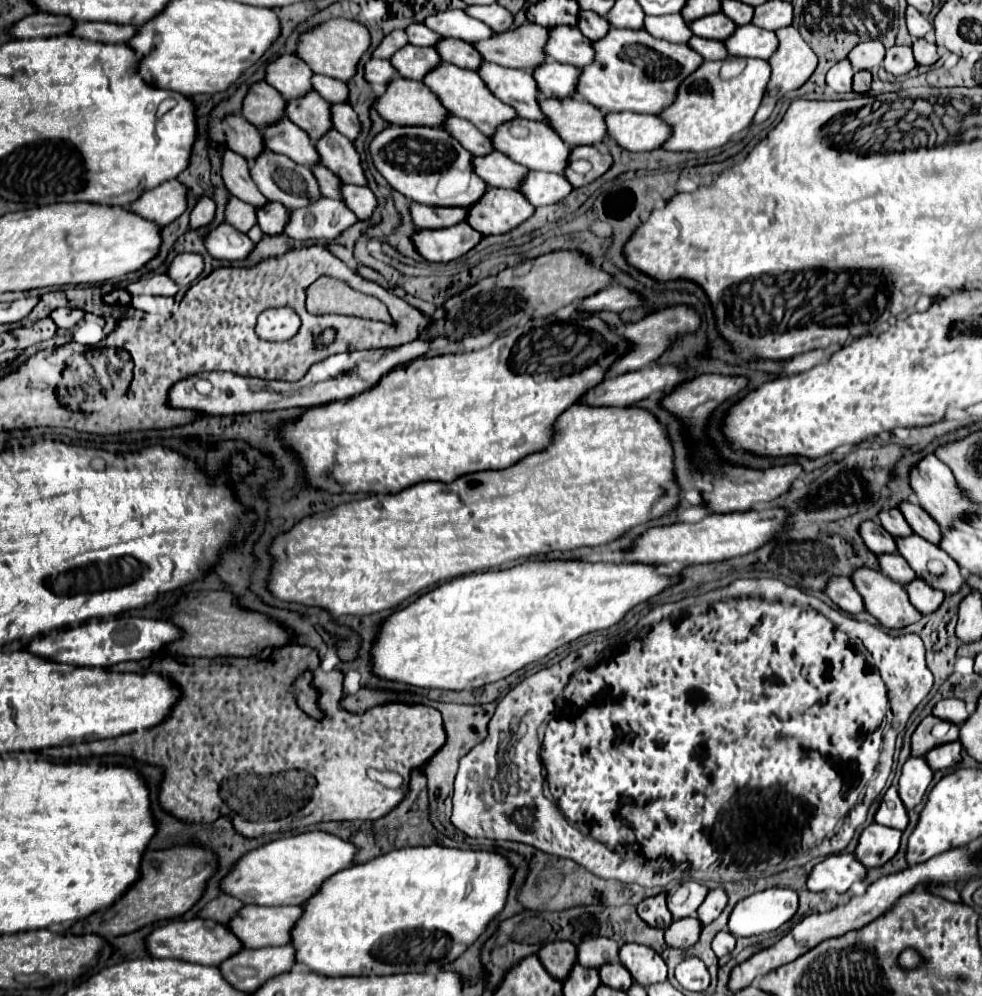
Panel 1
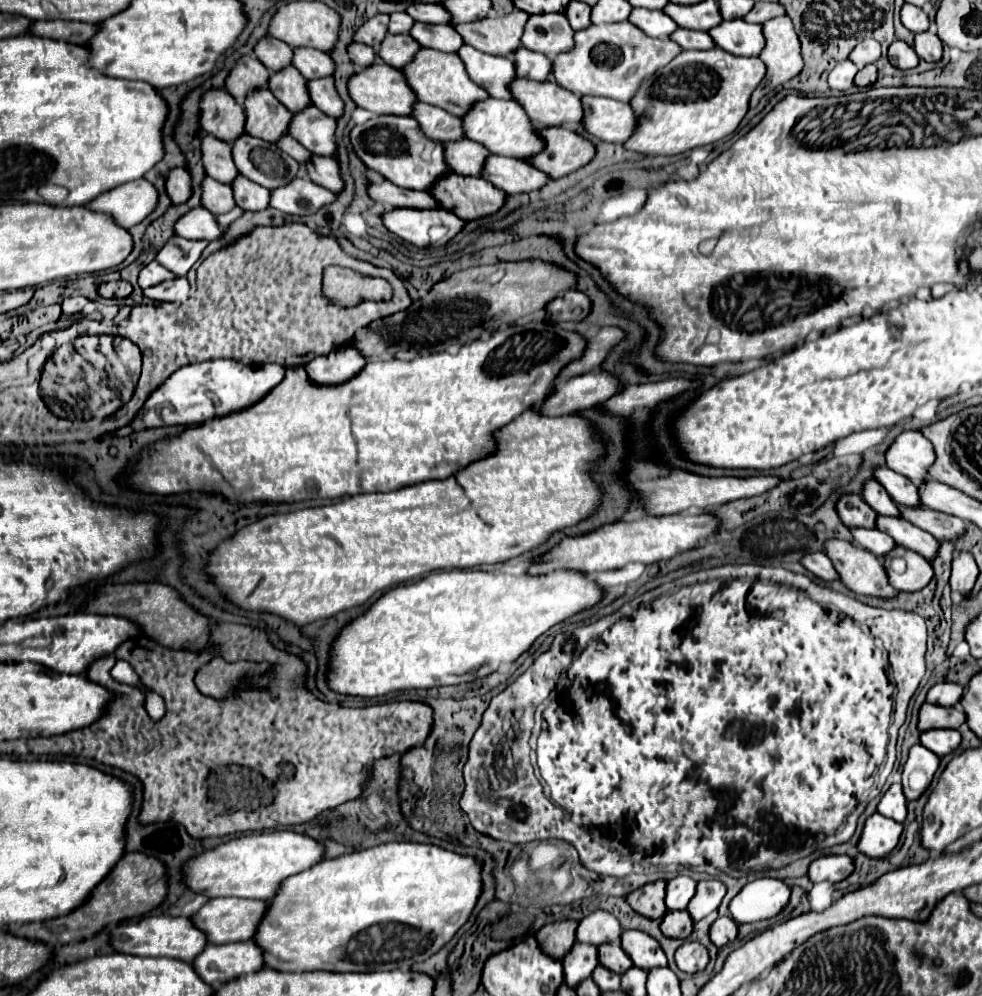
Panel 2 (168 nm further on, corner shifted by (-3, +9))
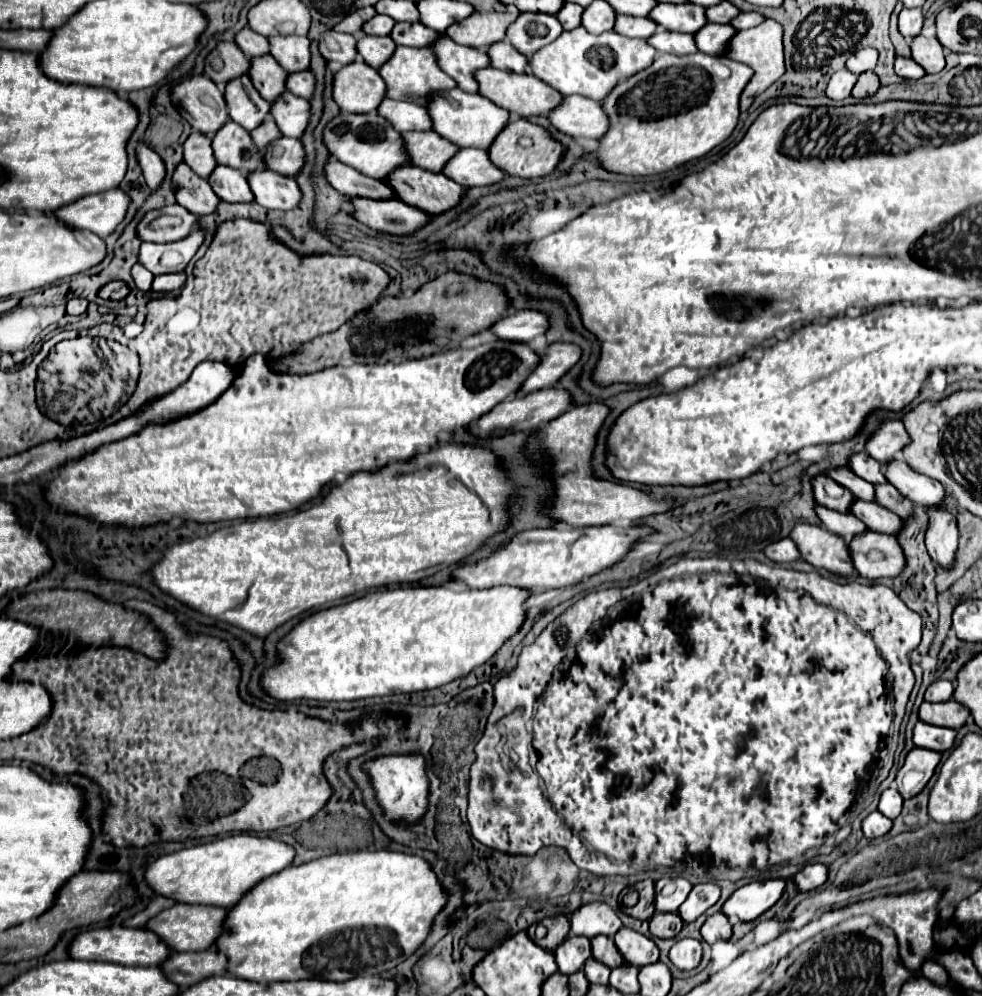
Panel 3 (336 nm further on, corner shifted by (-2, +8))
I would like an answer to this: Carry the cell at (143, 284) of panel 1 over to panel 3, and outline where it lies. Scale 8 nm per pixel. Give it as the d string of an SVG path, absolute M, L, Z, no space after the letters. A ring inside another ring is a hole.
M135 263L131 267L131 277L135 281L135 285L141 289L141 291L149 291L151 289L151 281L153 281L153 273L147 271L141 263Z

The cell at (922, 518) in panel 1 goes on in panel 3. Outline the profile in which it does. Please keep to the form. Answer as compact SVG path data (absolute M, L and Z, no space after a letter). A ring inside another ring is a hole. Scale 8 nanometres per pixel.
M865 451L853 453L849 457L849 467L855 471L855 475L863 477L869 483L887 483L887 479L883 477L879 461L875 461L873 457L869 457Z

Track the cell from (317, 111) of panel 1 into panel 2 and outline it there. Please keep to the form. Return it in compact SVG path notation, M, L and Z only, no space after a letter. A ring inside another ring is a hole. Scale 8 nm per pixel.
M294 66L272 74L268 88L292 114L312 106L312 98L308 96L308 80L304 80Z

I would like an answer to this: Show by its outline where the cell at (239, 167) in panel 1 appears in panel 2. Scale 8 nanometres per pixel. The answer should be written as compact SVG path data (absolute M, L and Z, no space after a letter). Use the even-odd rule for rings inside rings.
M204 136L202 140L202 160L206 174L222 184L232 184L240 174L232 160L232 146L214 136Z

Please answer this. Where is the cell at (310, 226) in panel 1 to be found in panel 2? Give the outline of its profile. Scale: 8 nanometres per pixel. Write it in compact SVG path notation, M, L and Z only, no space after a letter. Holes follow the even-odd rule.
M296 178L290 184L272 190L272 208L292 214L292 216L306 216L316 214L322 206L336 202L336 196L318 184L312 184L308 178Z

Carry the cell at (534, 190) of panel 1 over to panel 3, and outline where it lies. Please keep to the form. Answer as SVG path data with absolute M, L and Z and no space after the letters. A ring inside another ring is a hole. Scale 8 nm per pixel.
M461 149L443 167L443 173L463 187L493 185L503 179L503 171L489 161L487 151L483 149Z

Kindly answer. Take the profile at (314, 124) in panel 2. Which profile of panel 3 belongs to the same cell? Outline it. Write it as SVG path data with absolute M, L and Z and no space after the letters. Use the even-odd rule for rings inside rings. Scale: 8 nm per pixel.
M285 91L279 101L271 103L271 115L285 137L299 139L309 123L309 103Z

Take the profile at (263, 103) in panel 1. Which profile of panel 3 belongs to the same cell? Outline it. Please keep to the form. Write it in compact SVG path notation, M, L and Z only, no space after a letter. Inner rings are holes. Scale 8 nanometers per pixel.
M219 41L217 47L205 57L205 73L221 91L225 91L227 81L245 75L247 71L249 59L231 41Z

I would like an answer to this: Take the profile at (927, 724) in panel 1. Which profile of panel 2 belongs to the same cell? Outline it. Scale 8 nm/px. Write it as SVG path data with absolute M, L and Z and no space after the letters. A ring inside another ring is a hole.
M924 704L920 708L920 722L918 722L918 730L926 732L926 730L938 730L938 728L960 728L964 724L966 716L962 712L962 708L952 706L952 708L944 708L944 706L934 706L934 704Z

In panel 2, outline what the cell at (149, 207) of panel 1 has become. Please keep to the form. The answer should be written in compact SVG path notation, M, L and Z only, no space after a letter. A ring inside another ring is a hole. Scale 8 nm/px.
M140 178L114 188L112 192L100 194L88 204L96 212L112 214L122 228L132 228L150 216L158 206L160 194L154 184Z

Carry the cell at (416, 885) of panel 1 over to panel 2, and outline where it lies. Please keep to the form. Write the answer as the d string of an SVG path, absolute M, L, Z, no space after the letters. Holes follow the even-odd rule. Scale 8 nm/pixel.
M386 842L324 860L282 882L280 892L260 922L254 942L262 946L266 964L282 972L410 970L412 964L440 952L468 922L484 890L482 866L482 858L418 842Z

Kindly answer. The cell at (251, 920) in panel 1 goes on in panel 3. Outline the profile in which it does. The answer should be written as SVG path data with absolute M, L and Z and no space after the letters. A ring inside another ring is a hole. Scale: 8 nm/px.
M177 903L169 909L163 909L155 917L151 917L145 923L145 929L155 931L171 951L203 951L203 949L211 949L215 939L221 935L225 915L227 915L227 909L221 909L221 907Z

